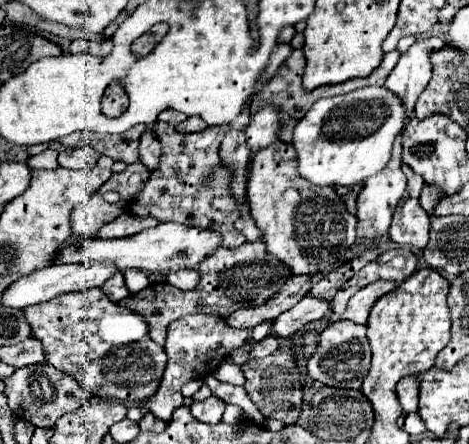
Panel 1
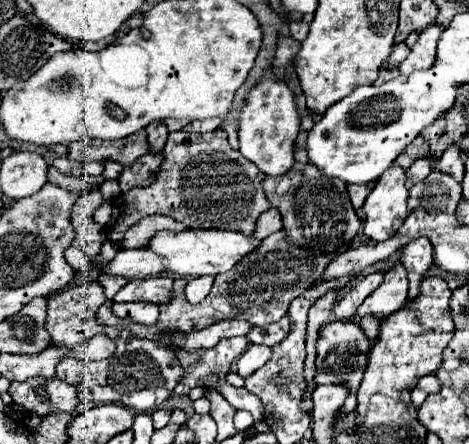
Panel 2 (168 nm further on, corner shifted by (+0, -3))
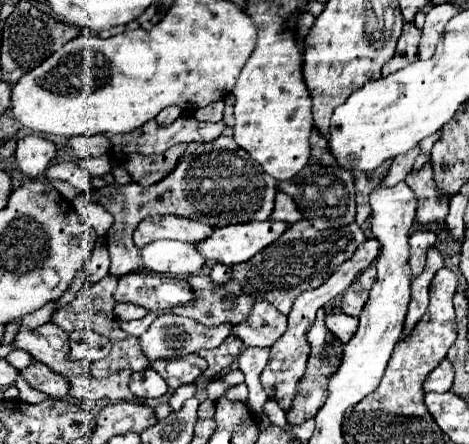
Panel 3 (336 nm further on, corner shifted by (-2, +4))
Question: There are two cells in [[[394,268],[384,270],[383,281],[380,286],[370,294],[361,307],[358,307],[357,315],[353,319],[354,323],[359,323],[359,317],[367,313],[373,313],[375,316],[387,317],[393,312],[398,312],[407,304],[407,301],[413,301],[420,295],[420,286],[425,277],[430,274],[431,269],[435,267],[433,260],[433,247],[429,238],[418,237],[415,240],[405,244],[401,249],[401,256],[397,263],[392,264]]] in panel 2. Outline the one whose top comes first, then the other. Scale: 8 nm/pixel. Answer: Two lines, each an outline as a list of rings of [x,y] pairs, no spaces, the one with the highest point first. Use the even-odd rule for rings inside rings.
[[[418,237],[405,244],[401,249],[399,262],[406,267],[409,292],[407,301],[413,301],[420,295],[420,286],[425,277],[435,267],[433,247],[429,238]]]
[[[402,262],[392,264],[394,268],[384,270],[383,281],[380,286],[370,294],[361,307],[358,307],[354,323],[359,323],[359,317],[367,313],[375,316],[387,317],[393,312],[398,312],[407,304],[409,281],[407,270]]]

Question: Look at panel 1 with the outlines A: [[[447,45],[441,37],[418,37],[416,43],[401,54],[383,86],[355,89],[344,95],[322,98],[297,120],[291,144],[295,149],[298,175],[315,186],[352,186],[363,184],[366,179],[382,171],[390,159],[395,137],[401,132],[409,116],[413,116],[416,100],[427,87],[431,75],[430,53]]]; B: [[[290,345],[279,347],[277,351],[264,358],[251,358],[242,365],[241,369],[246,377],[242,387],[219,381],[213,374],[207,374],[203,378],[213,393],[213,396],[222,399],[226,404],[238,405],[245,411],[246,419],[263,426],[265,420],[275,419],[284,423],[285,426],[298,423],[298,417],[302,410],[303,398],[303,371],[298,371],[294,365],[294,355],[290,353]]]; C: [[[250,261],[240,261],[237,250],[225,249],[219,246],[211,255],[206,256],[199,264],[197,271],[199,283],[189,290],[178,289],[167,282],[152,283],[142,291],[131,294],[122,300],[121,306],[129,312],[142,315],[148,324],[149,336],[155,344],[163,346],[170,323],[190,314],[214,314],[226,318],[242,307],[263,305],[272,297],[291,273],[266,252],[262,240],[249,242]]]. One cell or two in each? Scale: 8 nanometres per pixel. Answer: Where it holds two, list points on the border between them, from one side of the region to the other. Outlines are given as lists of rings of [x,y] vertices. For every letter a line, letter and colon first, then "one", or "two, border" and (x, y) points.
A: two, border (383, 85), (400, 101), (404, 112), (408, 116)
B: two, border (243, 385), (245, 393), (265, 419)
C: one

